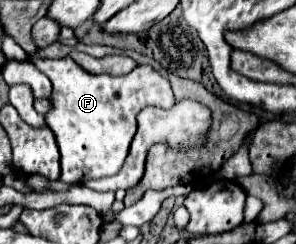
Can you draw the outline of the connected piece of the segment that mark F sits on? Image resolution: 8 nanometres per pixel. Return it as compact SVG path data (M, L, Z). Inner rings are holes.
M31 58L37 70L53 82L51 110L45 114L61 150L61 182L73 184L91 178L113 176L123 166L129 144L137 132L137 114L145 106L171 108L175 104L171 84L151 66L137 66L125 76L89 74L73 58Z

